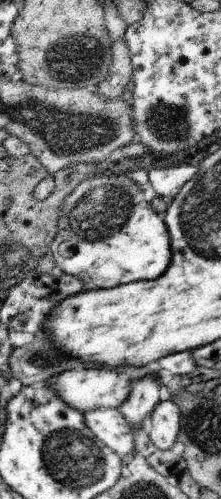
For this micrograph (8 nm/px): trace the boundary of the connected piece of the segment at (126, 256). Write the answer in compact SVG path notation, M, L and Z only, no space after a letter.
M109 172L83 180L61 204L59 230L50 241L50 249L55 265L62 272L81 280L83 284L93 284L98 289L111 289L127 283L154 281L163 276L172 262L171 237L165 216L153 208L149 192L135 184L131 177L121 174L112 176Z

